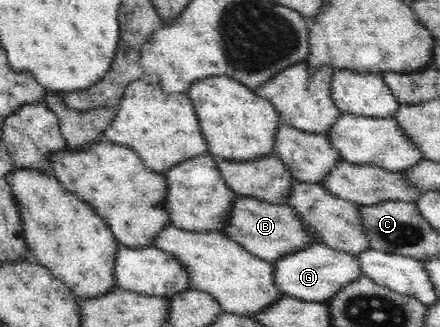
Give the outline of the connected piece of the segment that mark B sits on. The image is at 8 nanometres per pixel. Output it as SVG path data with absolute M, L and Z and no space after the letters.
M240 196L234 201L227 224L223 225L221 232L237 241L250 254L270 263L302 249L305 245L319 243L307 231L296 210L289 205L270 204L246 196Z

